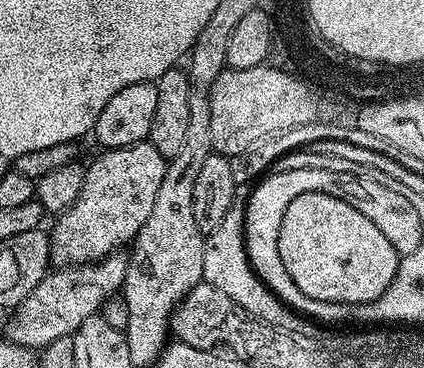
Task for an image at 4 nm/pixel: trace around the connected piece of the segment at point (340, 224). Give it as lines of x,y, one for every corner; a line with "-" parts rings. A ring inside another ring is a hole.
308,192
304,196
296,196
288,204
288,212
284,212
284,221
280,224
280,260
284,260
284,268
288,268
288,276
312,300
339,304
343,302
346,306
361,308
367,304
377,302
380,296
392,284
392,280
397,274
400,256
392,244
352,204
348,204
345,198
337,198
331,194
321,194
320,192

